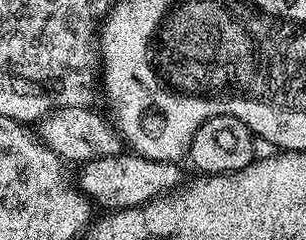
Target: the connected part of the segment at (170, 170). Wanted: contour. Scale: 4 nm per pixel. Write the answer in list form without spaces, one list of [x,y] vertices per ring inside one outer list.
[[[134,153],[106,155],[82,164],[80,171],[83,172],[79,175],[79,181],[77,179],[77,187],[92,204],[99,206],[100,203],[101,206],[107,207],[103,209],[124,211],[130,207],[140,207],[141,204],[156,199],[158,195],[174,191],[181,183],[179,166],[178,162],[153,161]]]

